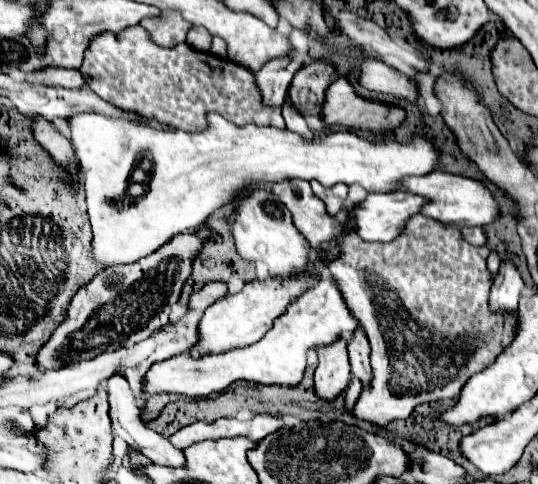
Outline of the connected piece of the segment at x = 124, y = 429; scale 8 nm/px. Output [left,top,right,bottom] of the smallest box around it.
[106,374,184,466]

